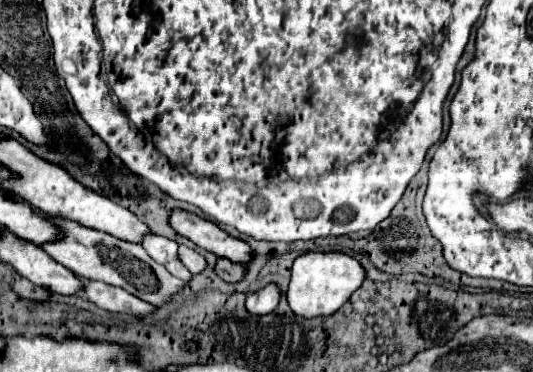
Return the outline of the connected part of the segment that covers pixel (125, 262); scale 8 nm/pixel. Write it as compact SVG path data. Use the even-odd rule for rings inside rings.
M52 218L52 220L54 220L56 226L62 226L62 232L66 236L62 240L58 240L58 242L44 244L42 250L48 256L52 256L56 262L60 262L66 268L74 270L76 276L86 278L86 280L106 282L110 286L120 286L122 290L138 296L140 300L144 300L144 302L148 302L152 306L168 304L176 294L180 294L184 290L186 282L174 278L170 272L166 272L158 262L154 262L148 256L148 252L140 244L118 240L118 238L114 238L110 234L84 228L84 226L76 224L76 222L64 220L64 218Z

